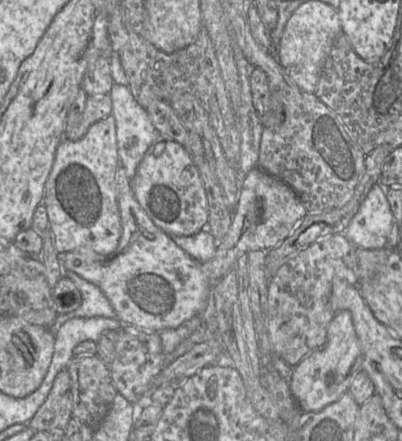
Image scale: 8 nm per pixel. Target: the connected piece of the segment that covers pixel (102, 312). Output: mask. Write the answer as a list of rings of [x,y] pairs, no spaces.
[[[65,271],[65,275],[74,282],[81,292],[82,302],[76,310],[57,315],[53,325],[48,328],[52,334],[55,335],[63,323],[74,317],[116,318],[116,313],[111,303],[98,286],[73,271]]]

